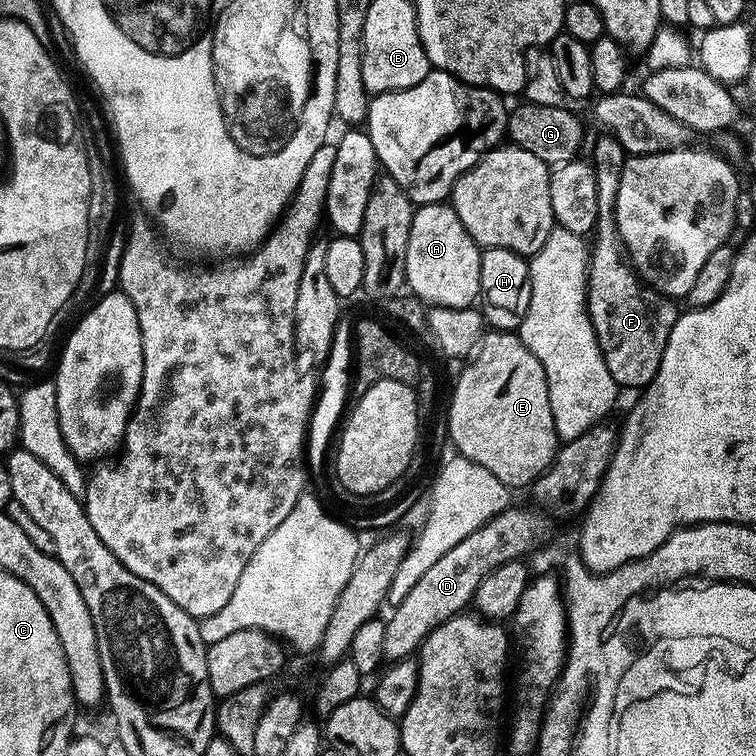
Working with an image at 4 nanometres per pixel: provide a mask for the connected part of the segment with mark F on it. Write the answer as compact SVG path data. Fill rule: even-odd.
M600 134L592 144L590 163L594 182L598 182L598 218L594 229L596 241L591 241L588 262L588 313L606 370L610 370L616 385L621 389L643 390L654 374L658 374L670 330L674 330L678 308L672 305L675 303L669 297L649 288L637 276L616 229L614 206L625 159L624 147L610 135Z

